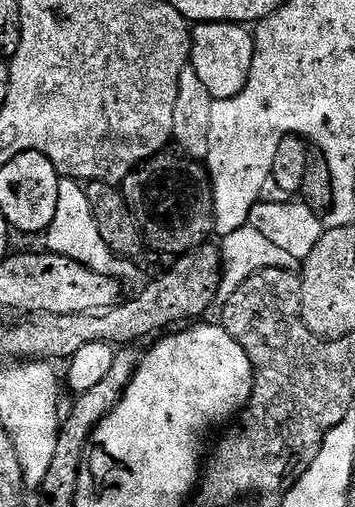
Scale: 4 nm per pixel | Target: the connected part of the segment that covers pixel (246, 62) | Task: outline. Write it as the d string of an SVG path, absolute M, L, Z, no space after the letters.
M200 22L192 28L190 67L198 74L198 78L202 78L213 100L225 100L242 94L246 78L250 78L255 45L255 35L243 24Z

